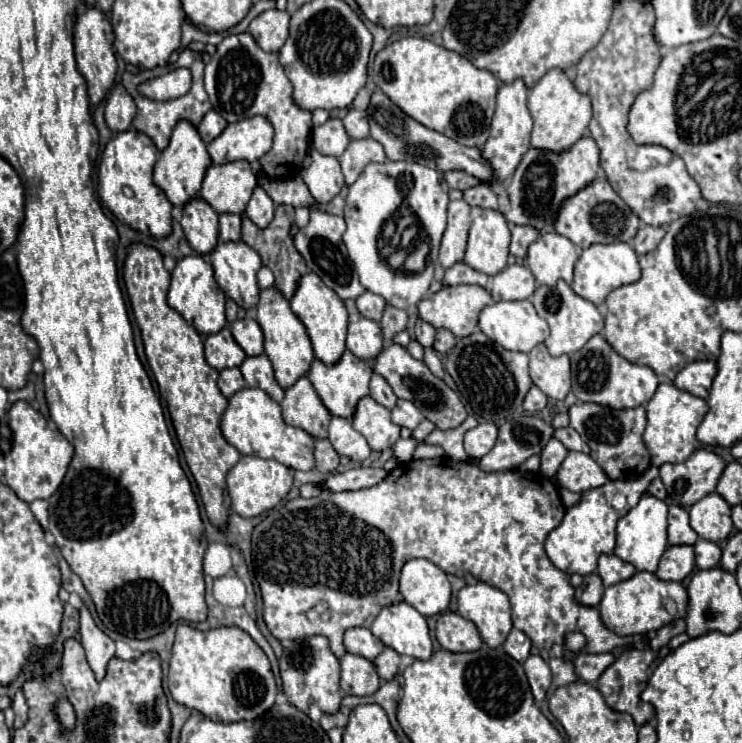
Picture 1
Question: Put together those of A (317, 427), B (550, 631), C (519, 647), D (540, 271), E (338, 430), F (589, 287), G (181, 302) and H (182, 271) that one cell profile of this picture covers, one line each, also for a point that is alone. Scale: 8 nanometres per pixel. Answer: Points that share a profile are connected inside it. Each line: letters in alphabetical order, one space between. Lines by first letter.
A
B
C
D
E
F
G H

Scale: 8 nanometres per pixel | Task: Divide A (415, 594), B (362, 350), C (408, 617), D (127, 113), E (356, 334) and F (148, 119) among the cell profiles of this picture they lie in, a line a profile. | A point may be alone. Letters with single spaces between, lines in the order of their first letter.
A
B E
C
D
F

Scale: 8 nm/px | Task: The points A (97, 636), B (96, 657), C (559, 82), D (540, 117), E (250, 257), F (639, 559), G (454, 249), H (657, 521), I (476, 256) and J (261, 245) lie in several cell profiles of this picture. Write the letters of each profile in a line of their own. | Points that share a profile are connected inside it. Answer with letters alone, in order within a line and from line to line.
A B
C D
E
F H
G
I
J

